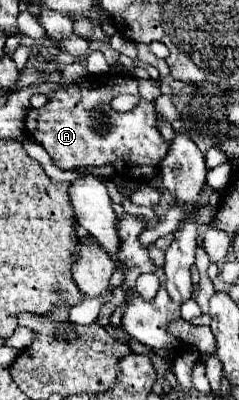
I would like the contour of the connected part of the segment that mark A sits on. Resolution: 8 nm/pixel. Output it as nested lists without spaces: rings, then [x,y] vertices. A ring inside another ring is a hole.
[[[107,72],[105,74],[89,74],[79,82],[71,82],[47,94],[47,104],[41,108],[31,108],[25,118],[25,128],[29,136],[41,144],[47,154],[53,158],[55,166],[61,170],[73,170],[77,166],[105,166],[111,164],[115,172],[125,172],[125,178],[131,176],[135,180],[149,180],[157,176],[159,162],[163,162],[169,144],[159,134],[155,126],[155,106],[151,102],[141,100],[129,112],[115,112],[111,108],[111,100],[119,94],[139,94],[137,80],[129,74]],[[97,108],[109,116],[107,134],[99,134],[95,130],[95,122],[91,110]]]

